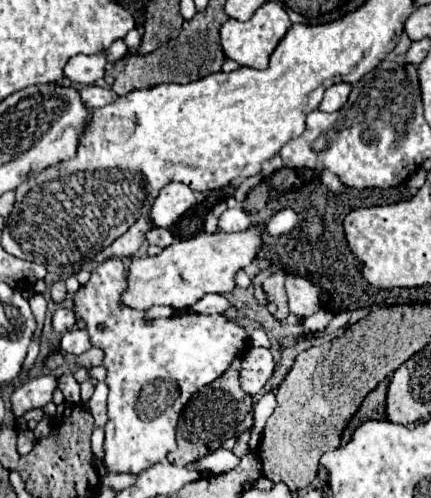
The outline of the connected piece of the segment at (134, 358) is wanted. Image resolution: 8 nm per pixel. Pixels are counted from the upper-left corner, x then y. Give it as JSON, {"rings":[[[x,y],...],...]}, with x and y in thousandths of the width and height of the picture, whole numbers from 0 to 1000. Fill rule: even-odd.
{"rings":[[[255,518],[227,530],[213,542],[204,570],[195,570],[172,590],[176,631],[195,639],[200,663],[209,667],[213,695],[241,703],[241,735],[251,743],[251,851],[246,851],[246,880],[241,880],[241,932],[251,948],[297,948],[325,952],[376,928],[394,904],[408,900],[408,851],[418,839],[418,823],[441,803],[441,795],[487,767],[497,767],[524,739],[538,731],[543,719],[561,715],[575,695],[575,675],[561,655],[552,655],[538,639],[520,631],[501,635],[469,635],[450,627],[408,631],[399,639],[371,639],[353,651],[334,651],[325,622],[306,622],[278,614],[278,590],[292,578],[292,538],[278,518]]]}

